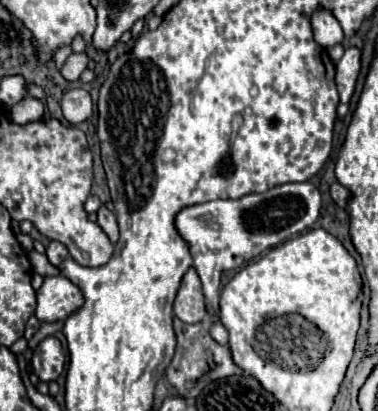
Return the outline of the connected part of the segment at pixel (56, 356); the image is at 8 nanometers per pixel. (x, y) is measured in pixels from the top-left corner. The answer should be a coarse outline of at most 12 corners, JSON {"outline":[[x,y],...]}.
{"outline":[[56,337],[34,349],[34,371],[46,383],[58,379],[66,357]]}

